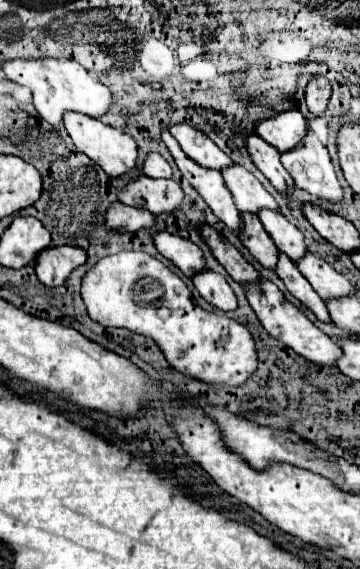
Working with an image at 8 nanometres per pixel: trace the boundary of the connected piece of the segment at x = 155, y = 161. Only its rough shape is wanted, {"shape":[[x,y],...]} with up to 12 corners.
{"shape":[[148,154],[142,170],[150,178],[172,178],[160,154]]}

